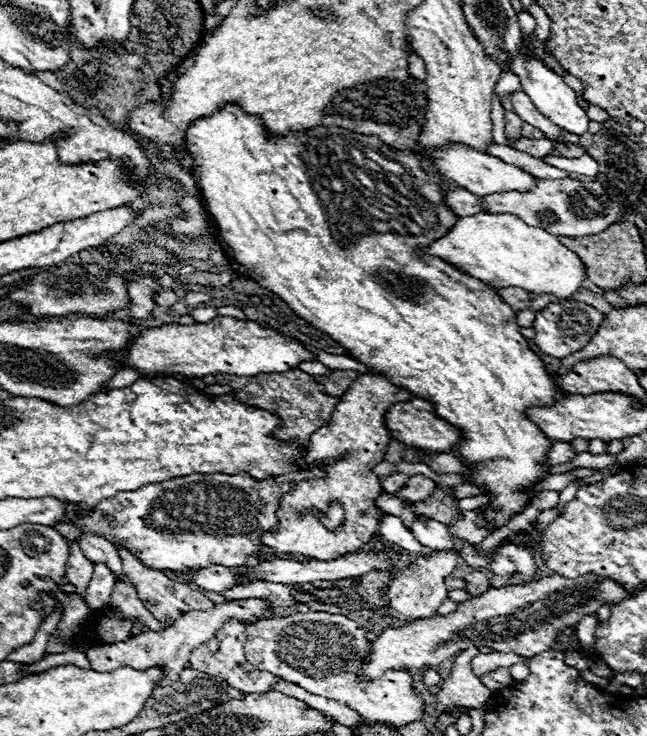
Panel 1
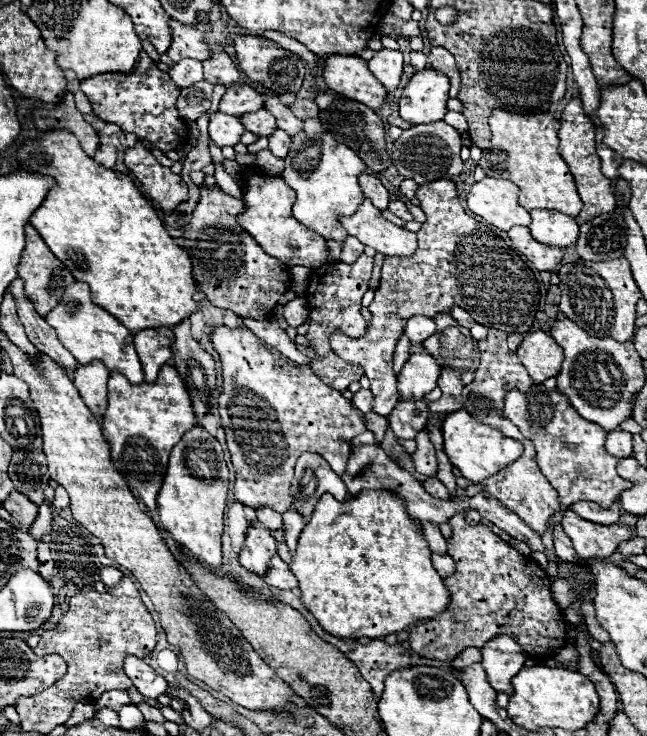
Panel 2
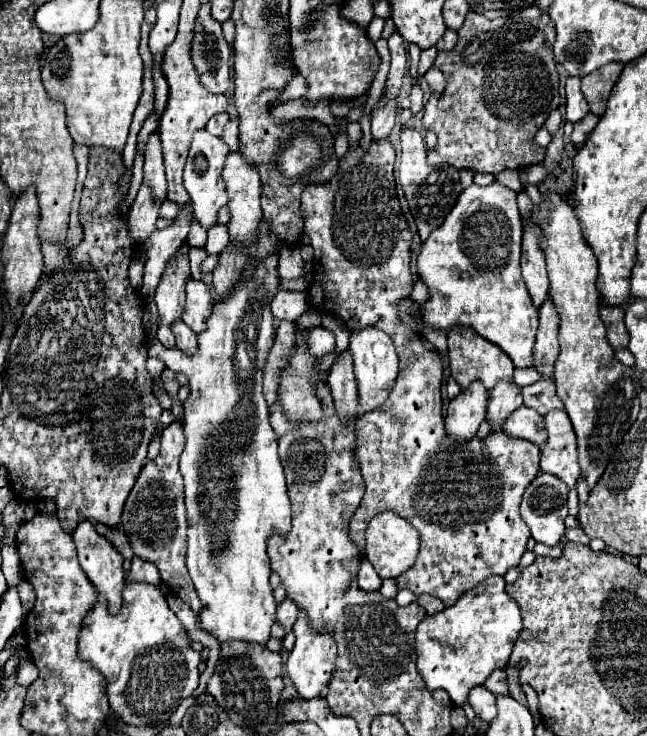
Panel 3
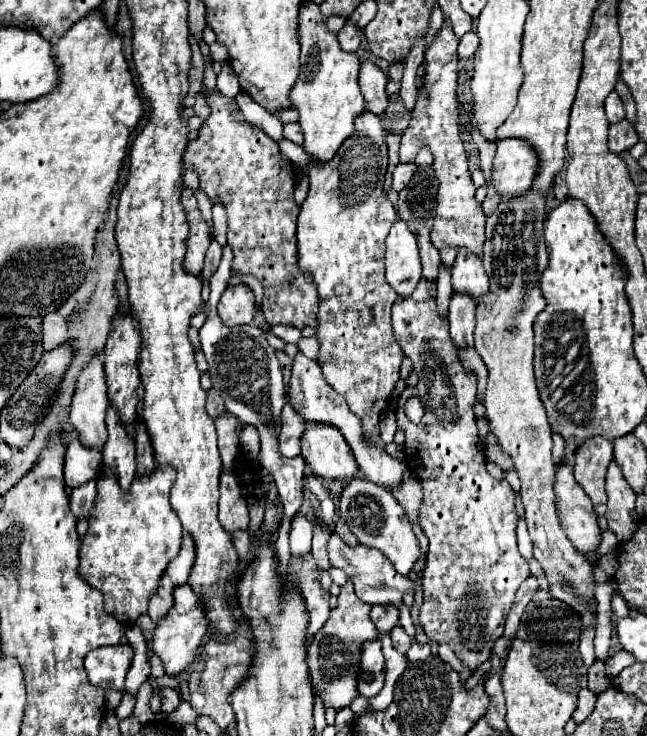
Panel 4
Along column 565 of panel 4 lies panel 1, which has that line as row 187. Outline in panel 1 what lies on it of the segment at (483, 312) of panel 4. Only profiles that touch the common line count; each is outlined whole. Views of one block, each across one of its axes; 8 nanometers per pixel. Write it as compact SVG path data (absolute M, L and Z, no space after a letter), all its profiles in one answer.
M536 178L536 186L528 192L500 192L482 196L482 206L486 212L510 212L522 222L544 228L554 236L586 236L606 230L610 224L616 224L624 216L624 206L612 202L600 182L580 182L572 178L546 180Z

